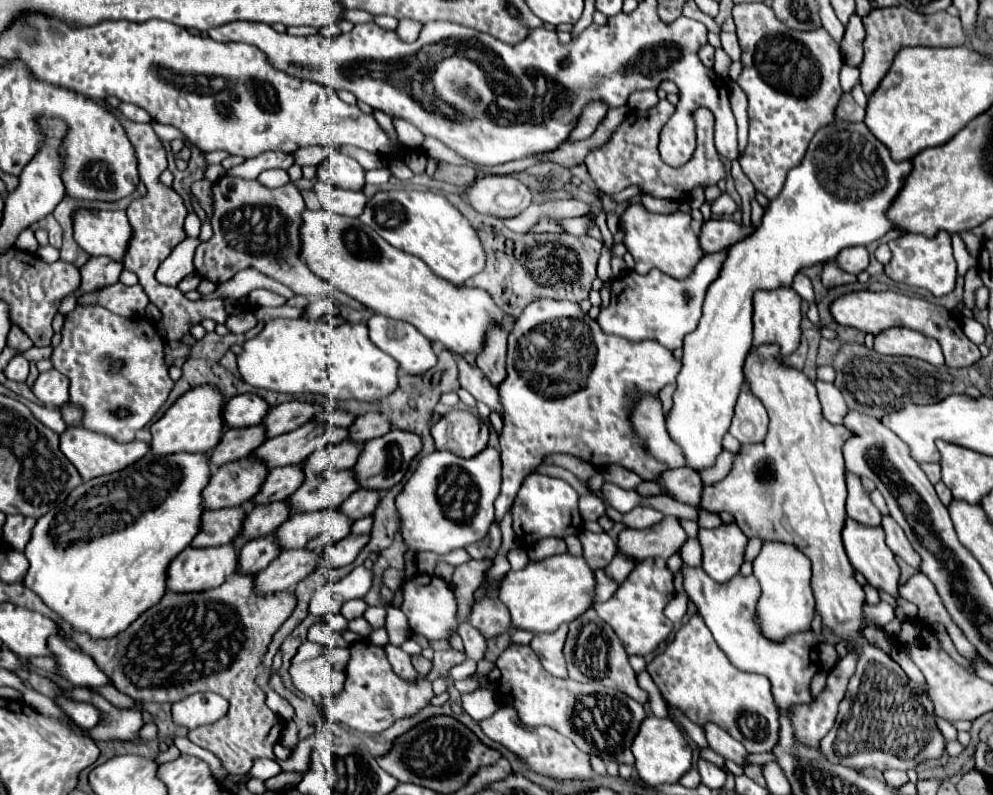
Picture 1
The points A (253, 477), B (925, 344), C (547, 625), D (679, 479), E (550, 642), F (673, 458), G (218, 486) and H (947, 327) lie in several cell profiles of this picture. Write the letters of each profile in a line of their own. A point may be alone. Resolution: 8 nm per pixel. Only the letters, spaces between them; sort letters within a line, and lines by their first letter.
A G
B
C
D
E
F
H

